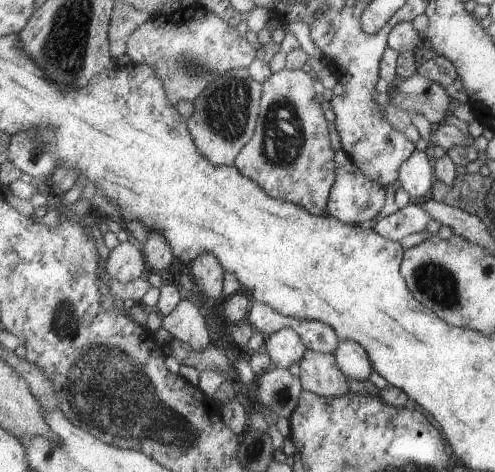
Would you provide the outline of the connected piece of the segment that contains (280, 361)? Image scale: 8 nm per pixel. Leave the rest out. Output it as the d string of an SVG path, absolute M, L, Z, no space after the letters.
M287 327L272 334L266 340L266 353L272 366L287 369L292 364L300 363L307 355L307 346L296 330Z

